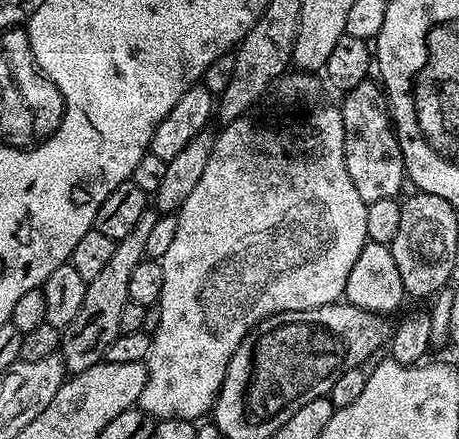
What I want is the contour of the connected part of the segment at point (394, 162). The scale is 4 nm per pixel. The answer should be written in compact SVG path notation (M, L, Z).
M367 80L356 84L356 88L345 91L343 98L346 99L340 102L340 109L344 120L344 164L348 164L348 176L352 176L356 193L359 194L360 200L368 204L376 200L398 198L401 195L402 182L407 181L406 165L402 159L402 149L394 129L386 91L377 81Z

